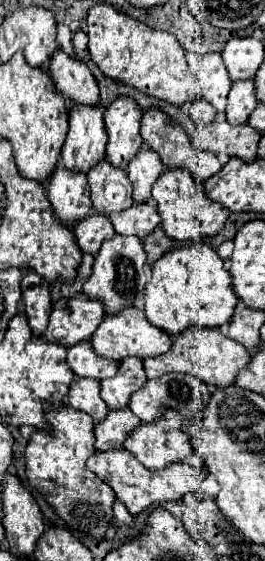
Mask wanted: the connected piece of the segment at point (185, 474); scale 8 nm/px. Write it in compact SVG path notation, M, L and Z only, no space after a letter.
M95 451L87 459L87 467L103 479L111 489L115 491L117 499L125 503L131 515L141 513L145 507L151 505L161 505L169 499L181 499L189 491L197 491L203 485L205 475L197 469L193 469L187 463L171 463L169 467L161 471L149 471L145 465L141 465L129 451Z

